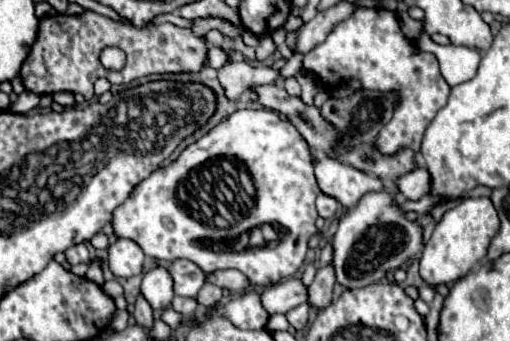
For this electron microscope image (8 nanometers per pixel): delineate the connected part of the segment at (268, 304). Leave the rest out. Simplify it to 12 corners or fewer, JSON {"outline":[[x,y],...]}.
{"outline":[[291,278],[263,292],[269,314],[287,314],[307,302],[307,288]]}

